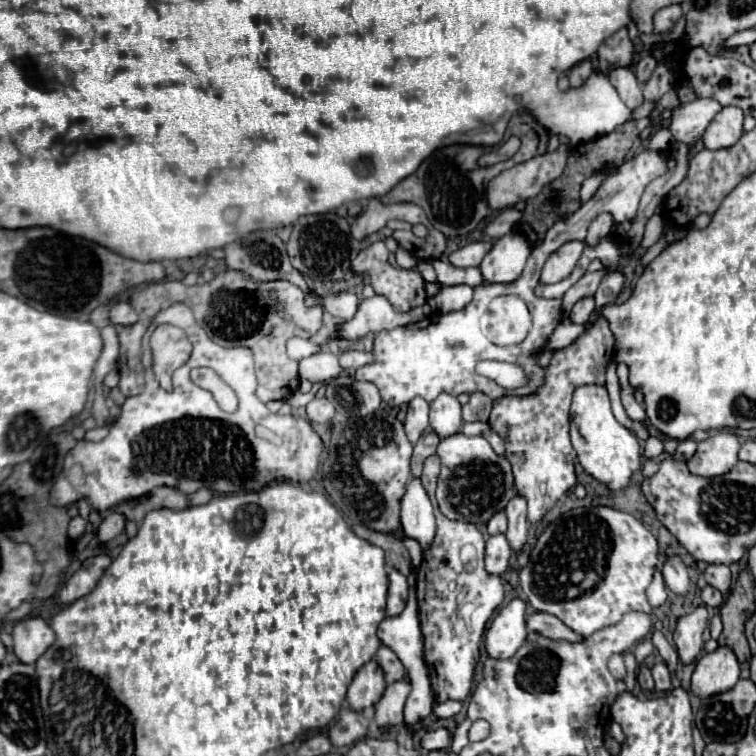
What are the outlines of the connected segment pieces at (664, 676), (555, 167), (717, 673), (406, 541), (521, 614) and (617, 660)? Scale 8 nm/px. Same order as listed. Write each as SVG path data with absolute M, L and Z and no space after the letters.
M655 663L651 673L653 673L653 679L655 679L655 689L657 691L667 691L671 687L671 675L669 675L665 663Z
M561 145L557 151L553 153L543 153L543 155L537 155L537 157L531 157L529 161L523 161L503 173L499 173L495 179L491 179L489 187L487 187L487 201L489 201L489 207L491 209L505 209L505 207L511 207L519 201L525 201L529 197L535 197L543 185L551 183L553 179L557 179L563 169L565 169L565 163L567 163L567 155L569 155L569 147L567 145Z
M717 647L713 653L705 653L693 671L691 689L697 697L705 699L721 691L729 691L739 679L739 661L731 647Z
M403 537L403 545L405 545L405 547L407 547L407 551L411 553L413 567L419 567L419 563L421 563L421 553L423 553L421 545L419 545L415 539L411 539L411 537Z
M509 601L491 621L485 633L485 649L493 659L509 659L527 637L525 601Z
M613 655L609 659L609 671L615 679L625 679L625 665L623 665L623 655Z

